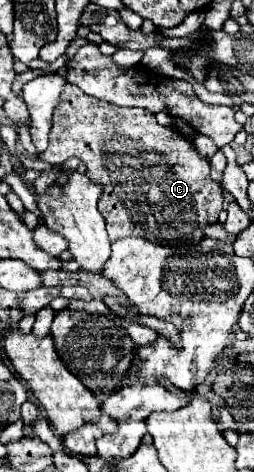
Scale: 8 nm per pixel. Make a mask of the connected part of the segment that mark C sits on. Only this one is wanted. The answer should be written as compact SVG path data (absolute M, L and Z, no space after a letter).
M66 84L60 102L54 108L50 144L40 158L48 164L62 164L72 156L80 158L86 164L86 176L102 186L98 208L106 218L112 242L126 236L140 236L162 246L198 244L204 238L204 228L218 222L224 196L222 188L210 178L208 160L202 158L194 144L178 134L176 128L158 124L154 114L144 108L120 108L84 94L78 86Z

